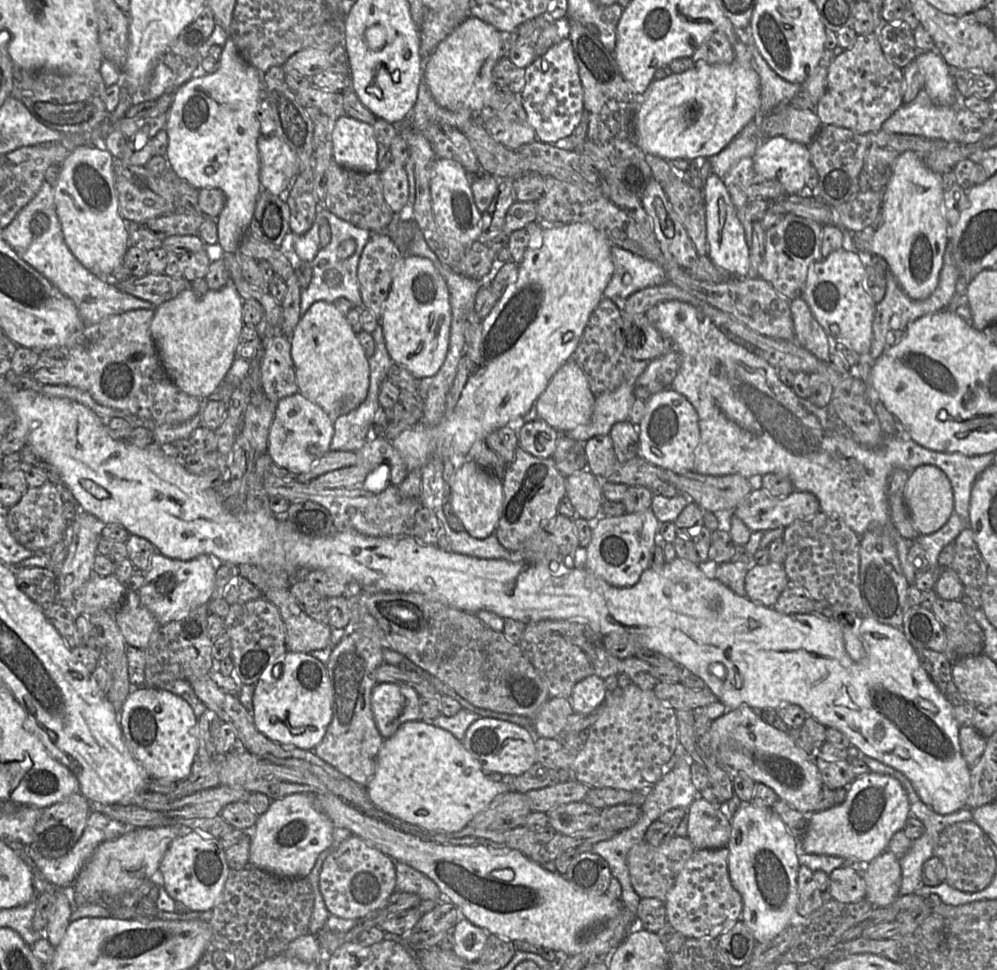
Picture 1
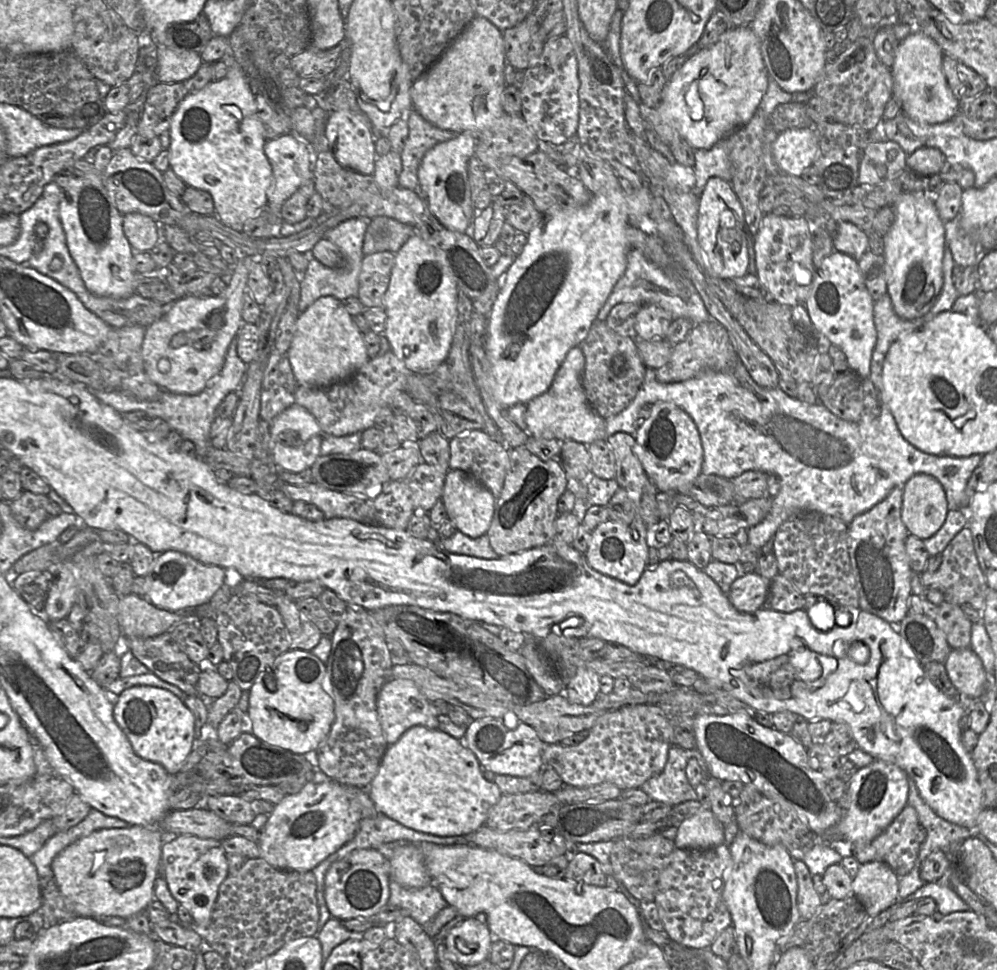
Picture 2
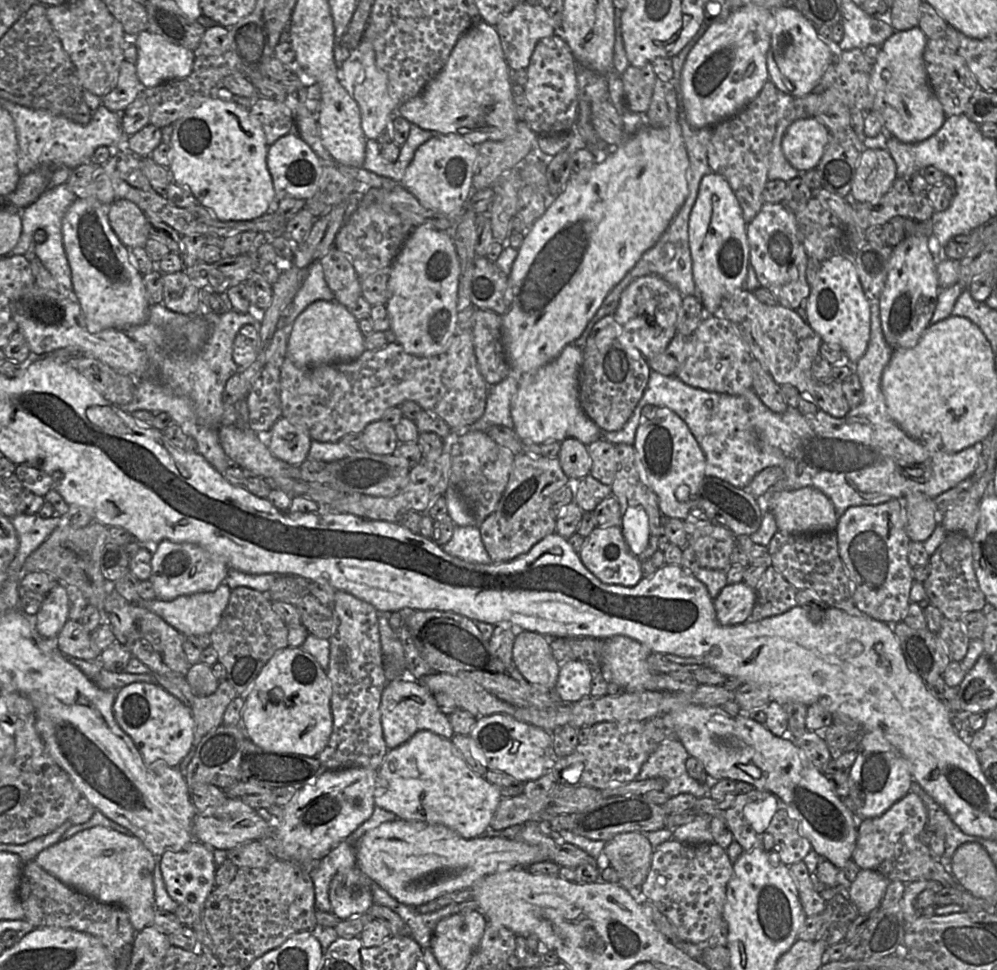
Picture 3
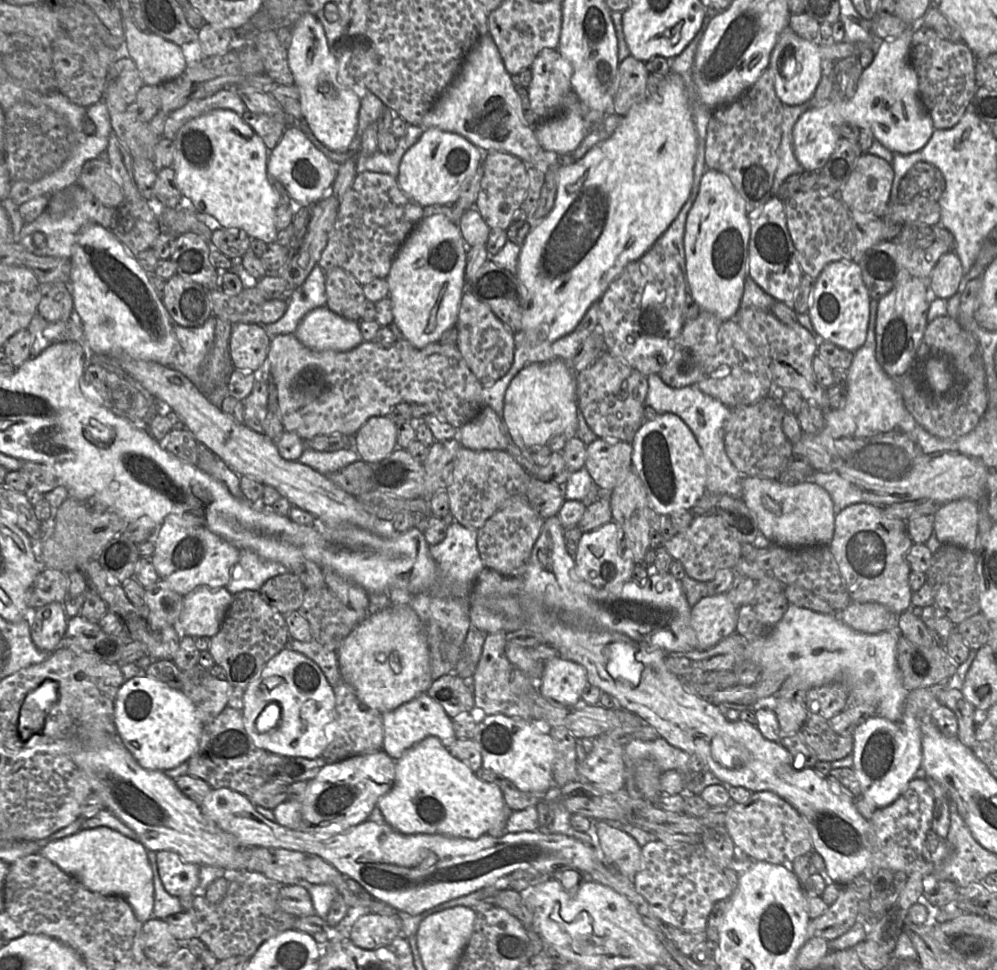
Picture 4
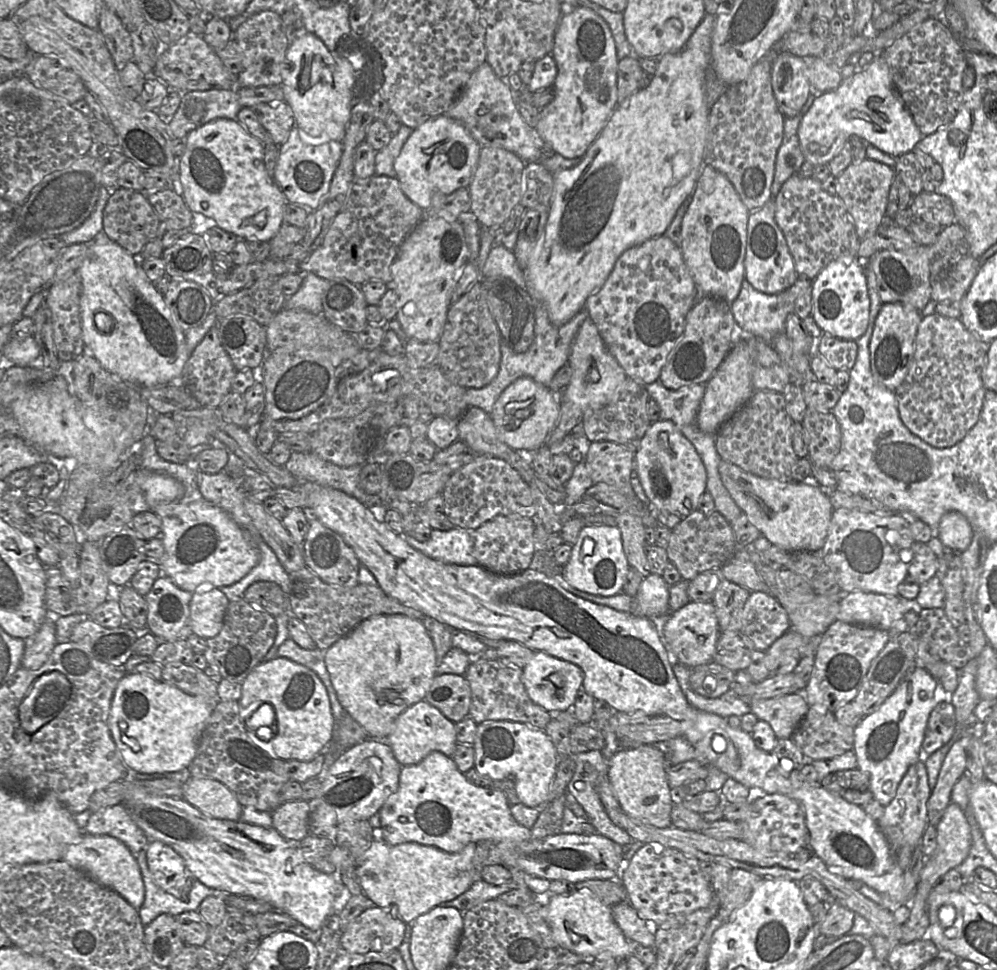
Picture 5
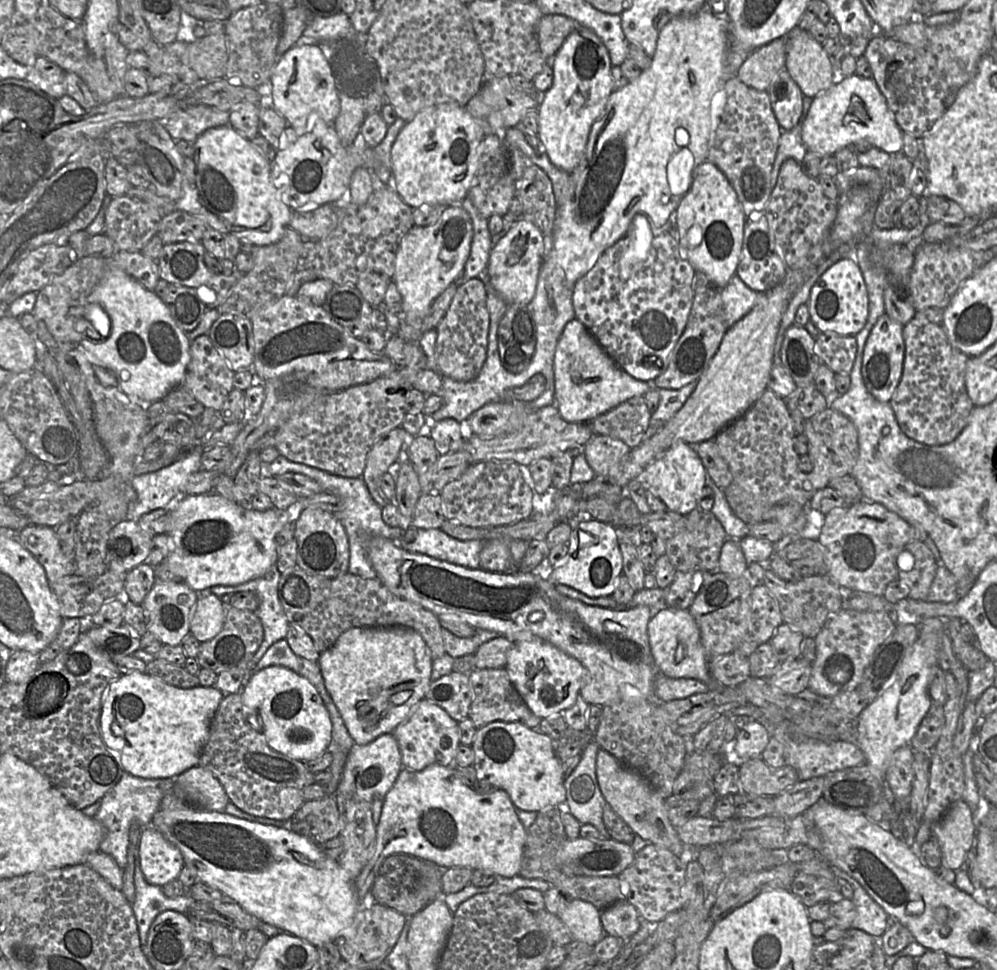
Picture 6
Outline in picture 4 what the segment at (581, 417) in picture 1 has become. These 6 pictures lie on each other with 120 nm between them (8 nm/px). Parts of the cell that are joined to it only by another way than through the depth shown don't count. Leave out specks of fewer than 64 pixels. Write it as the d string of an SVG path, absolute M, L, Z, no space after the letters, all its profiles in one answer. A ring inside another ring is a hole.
M563 360L533 363L522 370L510 382L504 397L503 423L511 439L518 445L531 449L547 445L556 435L573 438L578 427L577 373Z

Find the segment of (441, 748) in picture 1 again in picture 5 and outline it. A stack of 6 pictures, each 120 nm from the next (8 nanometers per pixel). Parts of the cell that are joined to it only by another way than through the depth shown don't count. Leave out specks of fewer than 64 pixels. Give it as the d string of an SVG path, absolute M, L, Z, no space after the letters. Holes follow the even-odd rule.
M433 751L417 764L402 766L397 790L380 808L380 827L377 829L377 838L389 845L414 842L433 846L448 853L457 853L466 845L479 841L529 840L531 830L513 818L511 805L503 791L472 784L466 779L465 774L458 770L452 757Z

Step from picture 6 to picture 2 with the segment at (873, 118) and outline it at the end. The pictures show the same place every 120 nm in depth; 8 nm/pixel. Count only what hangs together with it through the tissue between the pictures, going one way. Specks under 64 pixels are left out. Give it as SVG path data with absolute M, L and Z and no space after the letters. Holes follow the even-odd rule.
M917 30L900 41L891 66L892 96L901 102L902 112L921 124L937 124L951 120L960 111L960 104L948 86L942 69L944 54L939 45ZM815 126L792 128L779 133L772 155L780 172L801 177L813 165L818 151Z

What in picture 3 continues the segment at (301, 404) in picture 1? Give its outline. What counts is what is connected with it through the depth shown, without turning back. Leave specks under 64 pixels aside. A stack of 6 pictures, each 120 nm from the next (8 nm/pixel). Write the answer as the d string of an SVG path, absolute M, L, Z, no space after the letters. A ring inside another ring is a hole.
M281 417L265 436L270 452L279 460L299 466L307 459L312 439L305 427Z

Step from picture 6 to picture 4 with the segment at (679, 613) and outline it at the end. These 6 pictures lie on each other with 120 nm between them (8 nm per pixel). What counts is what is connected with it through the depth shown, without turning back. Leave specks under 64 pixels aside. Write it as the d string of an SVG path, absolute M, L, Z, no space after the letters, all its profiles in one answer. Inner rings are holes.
M726 593L706 596L691 608L690 624L695 631L698 650L707 650L736 632L736 607Z

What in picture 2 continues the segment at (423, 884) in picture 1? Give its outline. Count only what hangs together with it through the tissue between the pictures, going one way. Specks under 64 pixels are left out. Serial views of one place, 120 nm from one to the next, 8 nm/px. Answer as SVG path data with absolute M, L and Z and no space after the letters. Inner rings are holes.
M390 878L389 890L388 904L408 911L408 915L422 927L448 906L447 901L433 883L421 888L409 888Z

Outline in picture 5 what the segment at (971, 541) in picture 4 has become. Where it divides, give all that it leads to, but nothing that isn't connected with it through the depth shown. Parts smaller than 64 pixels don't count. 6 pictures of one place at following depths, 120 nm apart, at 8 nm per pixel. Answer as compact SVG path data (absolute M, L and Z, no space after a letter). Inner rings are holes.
M957 511L945 513L938 524L938 538L947 552L962 553L973 538L974 531L967 518Z

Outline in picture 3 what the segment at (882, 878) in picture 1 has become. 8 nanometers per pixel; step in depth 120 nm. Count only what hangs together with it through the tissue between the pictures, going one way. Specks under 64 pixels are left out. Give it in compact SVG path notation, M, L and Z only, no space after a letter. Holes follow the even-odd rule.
M860 869L848 888L848 895L859 915L869 915L879 908L889 880L871 869Z

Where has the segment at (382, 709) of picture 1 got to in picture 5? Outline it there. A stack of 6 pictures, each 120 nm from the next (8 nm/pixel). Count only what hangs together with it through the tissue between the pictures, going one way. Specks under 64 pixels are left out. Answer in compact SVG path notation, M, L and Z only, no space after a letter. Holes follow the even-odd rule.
M426 700L419 701L403 711L397 717L394 729L385 740L402 766L417 764L433 751L452 757L458 744L455 723Z

